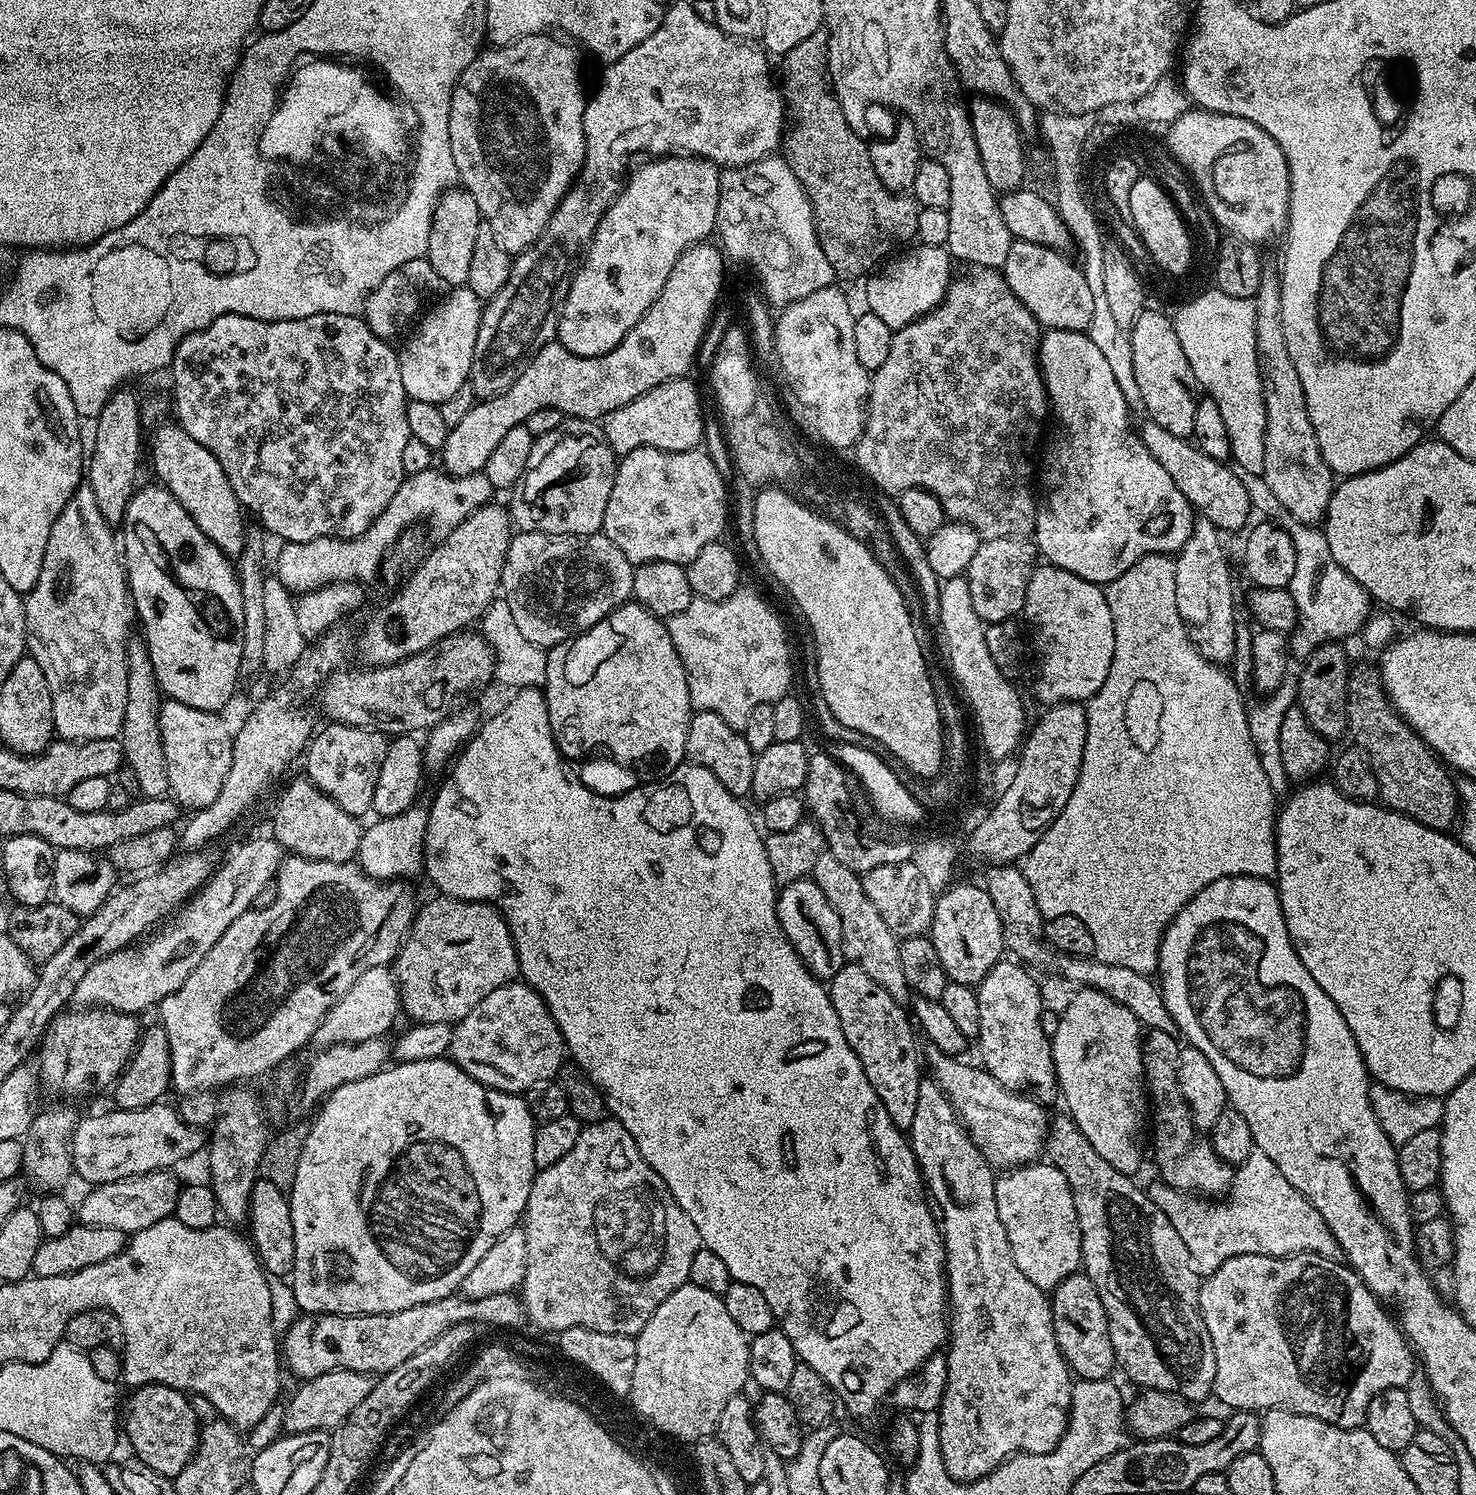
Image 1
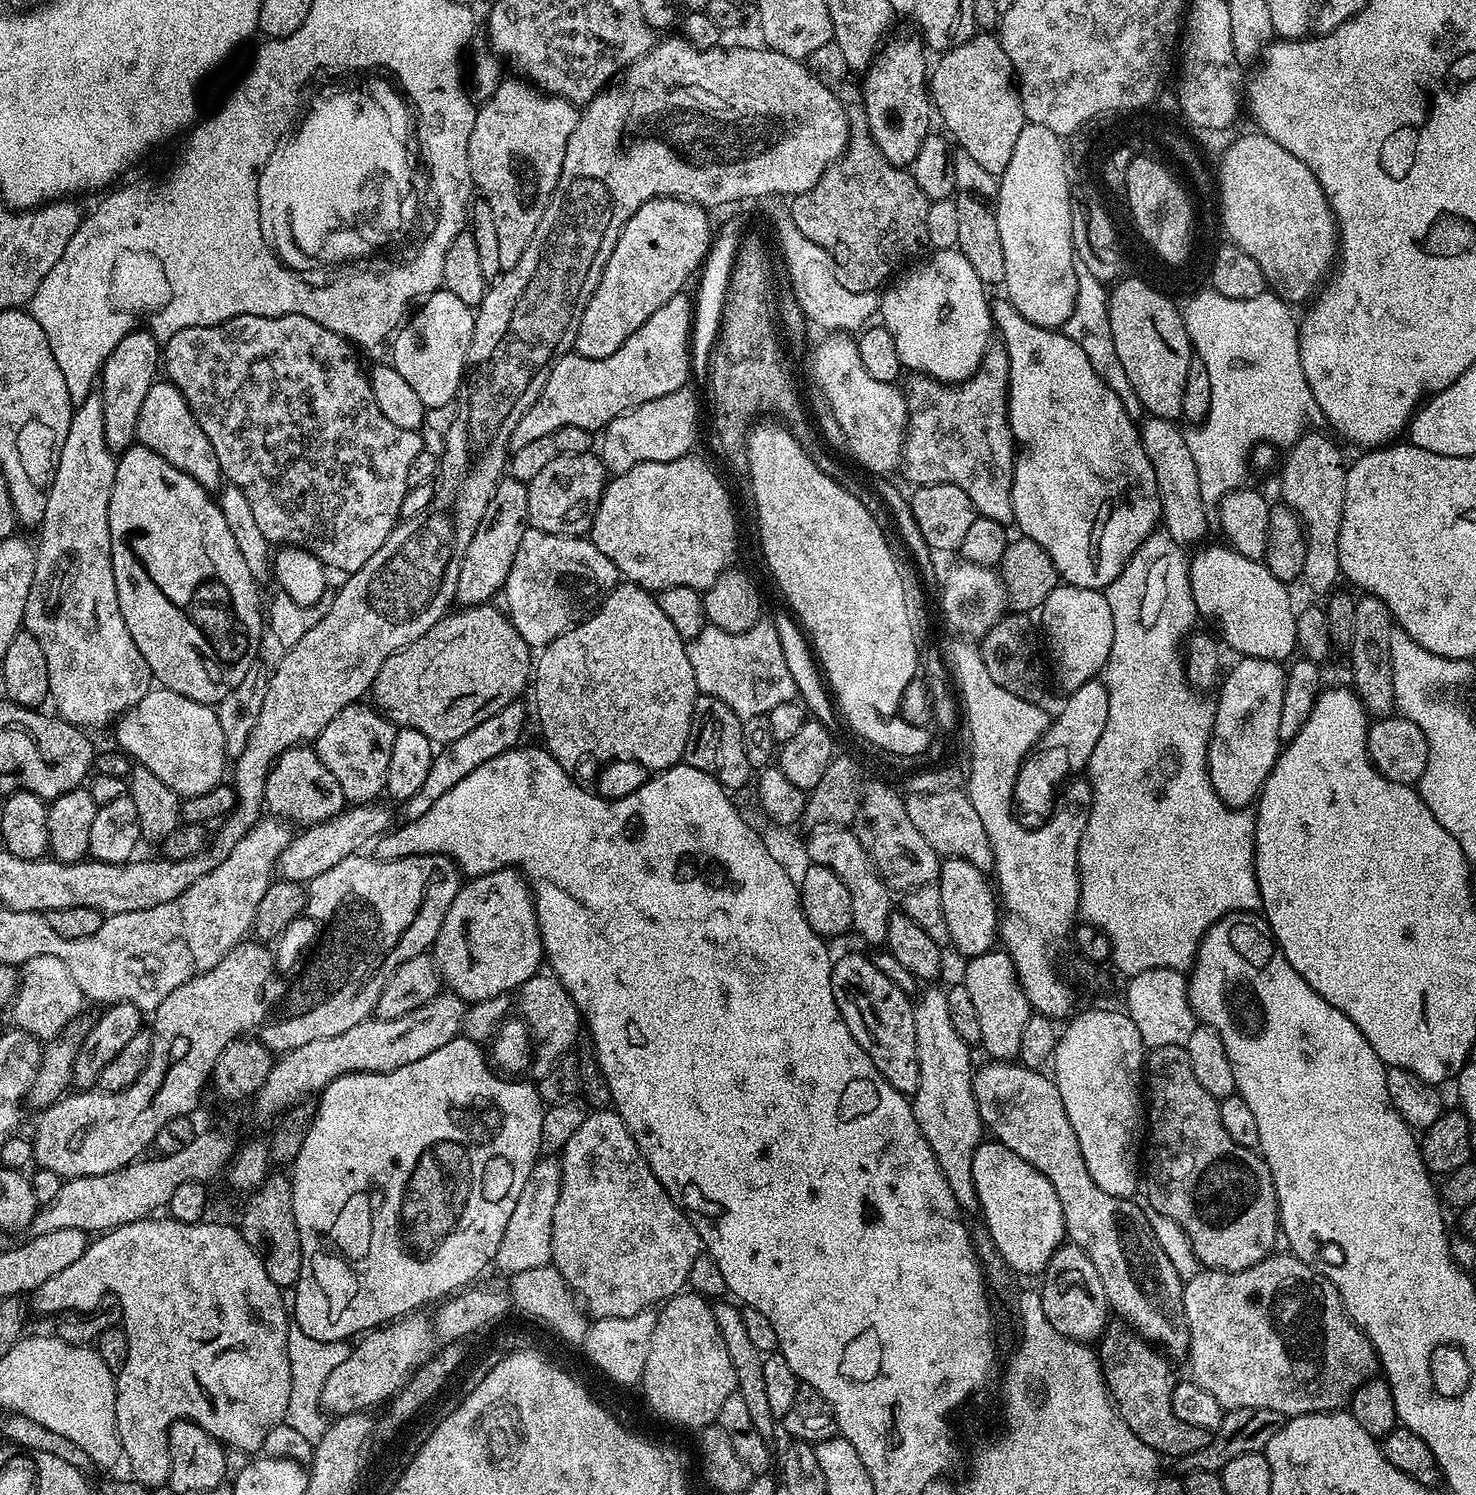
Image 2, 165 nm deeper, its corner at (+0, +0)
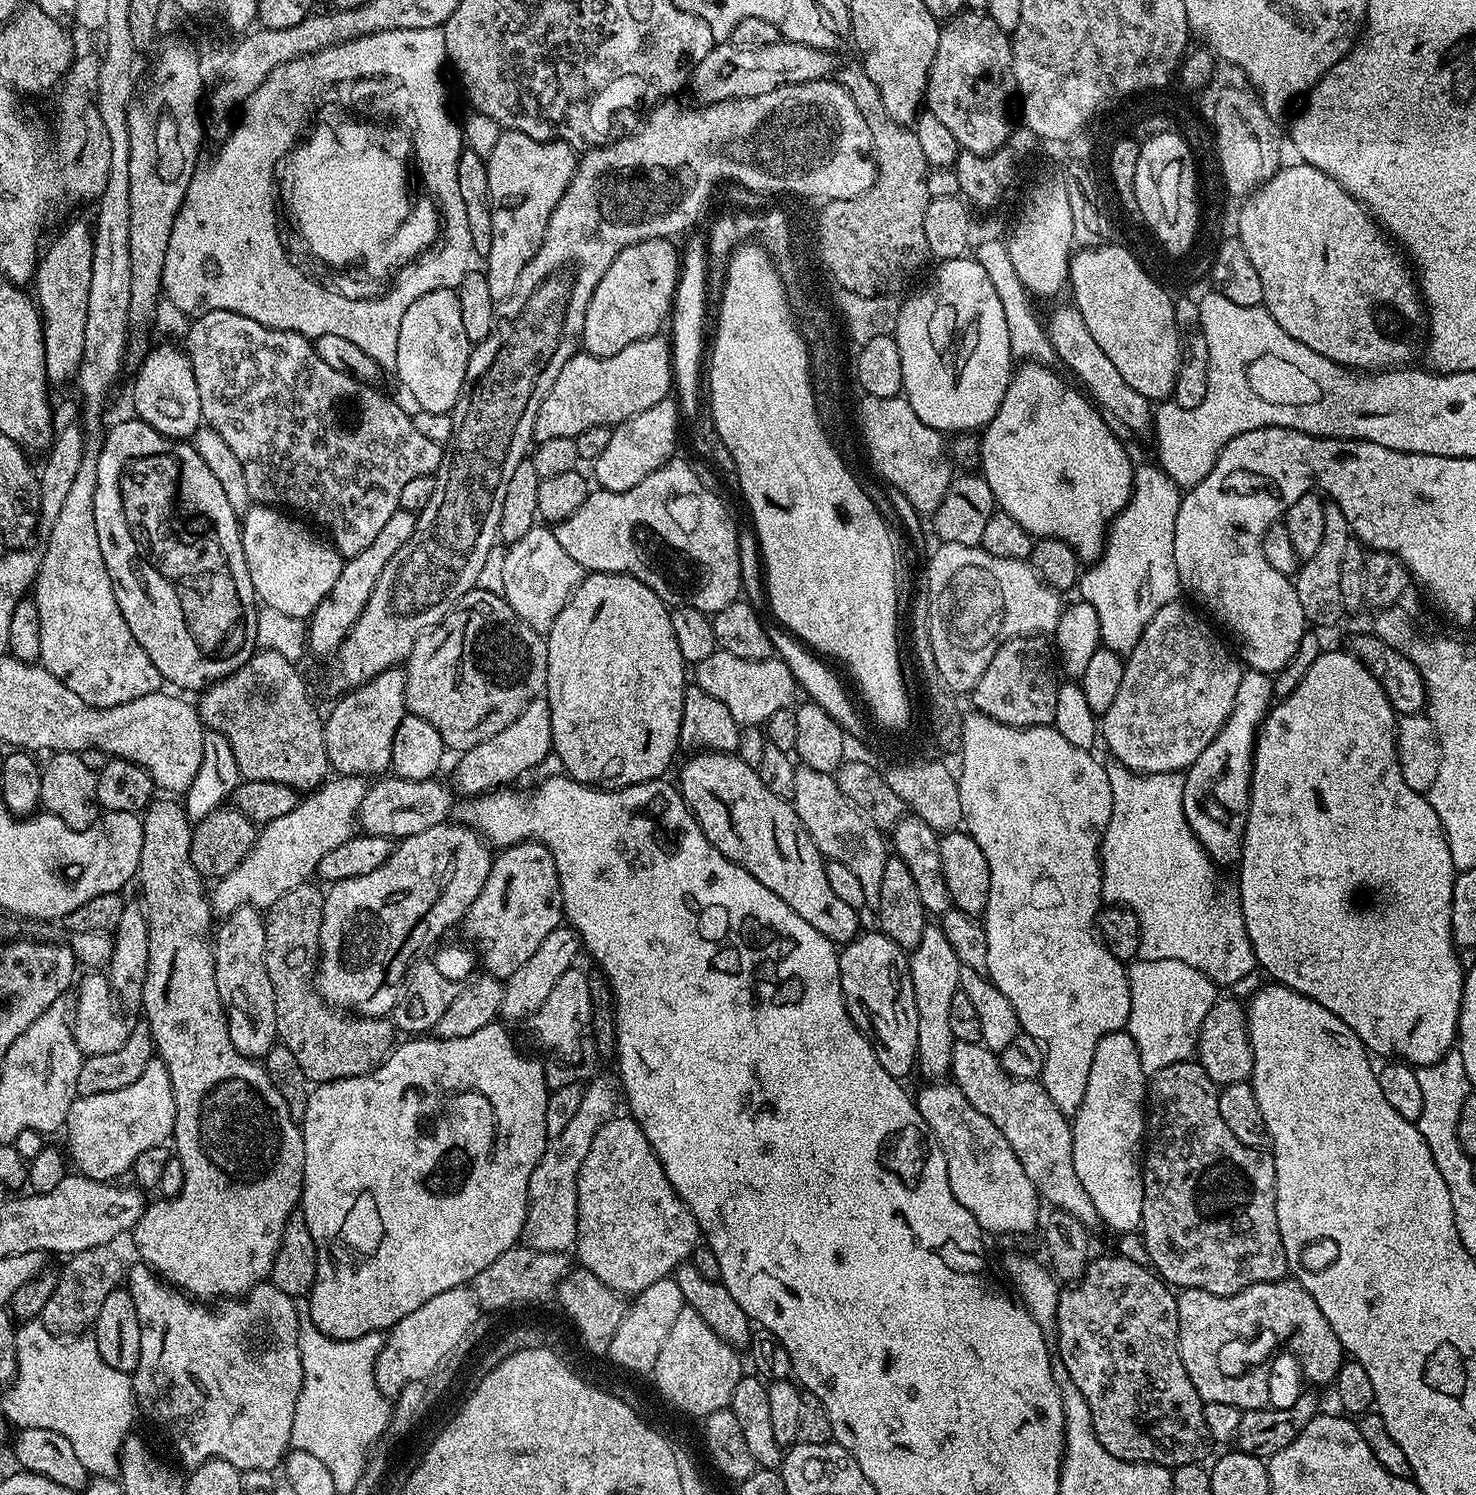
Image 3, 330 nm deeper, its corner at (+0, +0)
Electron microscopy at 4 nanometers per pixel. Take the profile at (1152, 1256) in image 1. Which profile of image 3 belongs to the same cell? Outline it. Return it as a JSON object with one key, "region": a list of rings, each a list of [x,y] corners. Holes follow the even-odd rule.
{"region":[[[961,1040],[956,1041],[952,1051],[950,1076],[962,1094],[966,1094],[966,1102],[970,1102],[978,1114],[986,1114],[986,1118],[990,1118],[990,1122],[1002,1130],[1002,1138],[1006,1138],[1006,1142],[1010,1142],[1010,1150],[1018,1154],[1018,1162],[1022,1162],[1026,1178],[1034,1182],[1041,1201],[1048,1203],[1049,1200],[1053,1209],[1072,1214],[1078,1218],[1078,1222],[1095,1225],[1098,1217],[1094,1202],[1090,1202],[1090,1194],[1086,1194],[1074,1170],[1069,1117],[1064,1116],[1058,1106],[1054,1106],[1050,1094],[1046,1094],[1039,1079],[1020,1080],[1012,1077],[1001,1066],[997,1053],[991,1052],[981,1043]]]}

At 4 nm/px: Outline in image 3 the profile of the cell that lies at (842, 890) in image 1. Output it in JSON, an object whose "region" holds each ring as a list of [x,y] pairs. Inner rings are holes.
{"region":[[[797,767],[794,798],[790,803],[796,809],[802,826],[810,834],[814,846],[818,846],[820,853],[828,860],[842,862],[842,866],[847,866],[856,875],[858,882],[862,882],[865,905],[869,909],[876,909],[882,866],[886,866],[890,855],[889,845],[880,829],[874,827],[871,819],[852,803],[852,799],[841,790],[831,772]]]}

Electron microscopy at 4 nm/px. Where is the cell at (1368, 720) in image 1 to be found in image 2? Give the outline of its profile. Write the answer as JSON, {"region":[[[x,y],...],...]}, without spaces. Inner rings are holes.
{"region":[[[1361,595],[1354,606],[1354,626],[1346,645],[1352,663],[1351,687],[1364,703],[1365,712],[1380,718],[1394,708],[1394,682],[1390,666],[1390,630],[1394,627],[1392,612],[1377,596]]]}

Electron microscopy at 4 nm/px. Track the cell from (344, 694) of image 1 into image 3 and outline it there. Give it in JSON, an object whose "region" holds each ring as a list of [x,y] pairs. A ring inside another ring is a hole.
{"region":[[[475,587],[444,615],[435,628],[423,632],[414,642],[403,665],[406,678],[404,707],[411,715],[430,722],[430,726],[438,730],[449,753],[465,752],[478,746],[478,742],[486,742],[486,738],[494,738],[494,734],[506,730],[530,702],[541,699],[546,686],[547,657],[547,639],[526,626],[503,596]]]}

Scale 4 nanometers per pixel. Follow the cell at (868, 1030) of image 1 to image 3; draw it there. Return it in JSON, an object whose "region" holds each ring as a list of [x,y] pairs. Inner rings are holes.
{"region":[[[879,930],[861,931],[838,952],[840,985],[850,1018],[870,1042],[886,1074],[905,1078],[918,1064],[918,1006],[914,1002],[914,982],[910,978],[910,956]]]}

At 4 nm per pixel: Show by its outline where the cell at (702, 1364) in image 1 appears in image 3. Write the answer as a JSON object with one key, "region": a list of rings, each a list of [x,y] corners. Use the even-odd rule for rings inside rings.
{"region":[[[685,1306],[674,1318],[674,1326],[670,1326],[670,1334],[666,1334],[666,1342],[662,1342],[662,1350],[658,1350],[658,1362],[654,1369],[656,1389],[659,1394],[666,1395],[670,1402],[681,1404],[692,1412],[706,1412],[729,1407],[734,1394],[734,1386],[738,1386],[742,1369],[740,1369],[741,1353],[732,1348],[702,1318],[698,1310]]]}

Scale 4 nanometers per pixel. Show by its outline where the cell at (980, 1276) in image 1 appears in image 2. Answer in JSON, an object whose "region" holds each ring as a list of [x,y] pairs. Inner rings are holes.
{"region":[[[928,986],[915,997],[912,1013],[914,1014],[914,1042],[918,1050],[918,1090],[911,1097],[912,1113],[926,1138],[930,1150],[938,1158],[938,1166],[950,1182],[950,1190],[961,1210],[977,1207],[974,1190],[974,1172],[972,1155],[986,1129],[980,1120],[978,1102],[974,1098],[974,1063],[973,1049],[962,1038],[958,1038],[950,1022],[950,1005],[947,1004],[947,991],[942,987]]]}

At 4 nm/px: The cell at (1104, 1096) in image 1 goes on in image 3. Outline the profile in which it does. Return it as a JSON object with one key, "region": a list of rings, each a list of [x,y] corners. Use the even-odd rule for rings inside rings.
{"region":[[[1121,1030],[1103,1036],[1094,1050],[1094,1062],[1090,1062],[1090,1078],[1086,1078],[1082,1106],[1071,1121],[1072,1153],[1078,1182],[1082,1182],[1086,1194],[1090,1194],[1099,1223],[1116,1232],[1140,1228],[1147,1094],[1146,1073],[1132,1035]]]}

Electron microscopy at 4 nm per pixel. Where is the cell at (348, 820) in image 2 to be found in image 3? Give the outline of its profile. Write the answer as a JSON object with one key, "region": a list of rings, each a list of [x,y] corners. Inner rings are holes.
{"region":[[[395,774],[385,775],[367,785],[358,817],[358,828],[369,836],[403,838],[422,834],[430,826],[438,826],[449,819],[454,808],[454,792],[440,778],[430,780],[403,780]]]}

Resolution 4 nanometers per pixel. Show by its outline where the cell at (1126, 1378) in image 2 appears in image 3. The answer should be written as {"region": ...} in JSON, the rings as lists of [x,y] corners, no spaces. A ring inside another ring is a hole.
{"region":[[[1100,1256],[1089,1259],[1088,1268],[1084,1271],[1083,1276],[1079,1280],[1069,1283],[1063,1289],[1058,1298],[1058,1310],[1056,1311],[1056,1322],[1054,1325],[1054,1333],[1056,1332],[1056,1344],[1054,1340],[1054,1348],[1058,1353],[1058,1362],[1064,1366],[1065,1372],[1068,1374],[1067,1379],[1074,1387],[1082,1394],[1082,1398],[1086,1398],[1086,1406],[1090,1406],[1090,1418],[1094,1426],[1094,1434],[1098,1438],[1098,1442],[1102,1442],[1102,1446],[1106,1446],[1106,1450],[1110,1450],[1110,1454],[1114,1454],[1116,1458],[1123,1460],[1137,1460],[1143,1464],[1157,1464],[1166,1469],[1177,1468],[1178,1466],[1186,1466],[1187,1464],[1199,1464],[1205,1458],[1204,1455],[1208,1452],[1208,1444],[1210,1445],[1210,1437],[1208,1434],[1208,1427],[1206,1426],[1206,1418],[1204,1417],[1205,1400],[1198,1394],[1198,1390],[1194,1390],[1194,1382],[1190,1382],[1190,1374],[1186,1374],[1186,1366],[1182,1366],[1182,1358],[1180,1357],[1180,1323],[1178,1322],[1178,1306],[1176,1305],[1177,1293],[1173,1291],[1169,1285],[1165,1284],[1151,1267],[1145,1266],[1143,1263],[1139,1264],[1136,1260],[1127,1260],[1124,1256]]]}

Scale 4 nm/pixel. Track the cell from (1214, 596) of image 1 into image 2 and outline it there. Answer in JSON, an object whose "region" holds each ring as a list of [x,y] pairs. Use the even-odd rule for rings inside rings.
{"region":[[[1148,416],[1139,425],[1142,450],[1146,450],[1146,458],[1150,458],[1150,466],[1154,466],[1154,478],[1158,482],[1158,494],[1160,495],[1160,514],[1162,517],[1163,531],[1174,538],[1182,546],[1196,546],[1208,532],[1209,505],[1202,502],[1202,490],[1198,482],[1198,466],[1194,466],[1194,457],[1190,455],[1190,446],[1186,446],[1186,438],[1179,423],[1171,420],[1163,420],[1157,416]]]}

